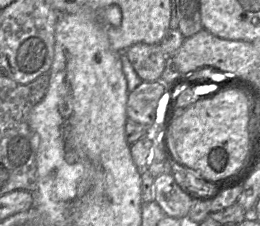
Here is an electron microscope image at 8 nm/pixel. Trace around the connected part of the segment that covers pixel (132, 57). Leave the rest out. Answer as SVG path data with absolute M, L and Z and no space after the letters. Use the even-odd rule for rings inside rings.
M137 43L124 53L143 82L159 81L169 61L160 45Z

